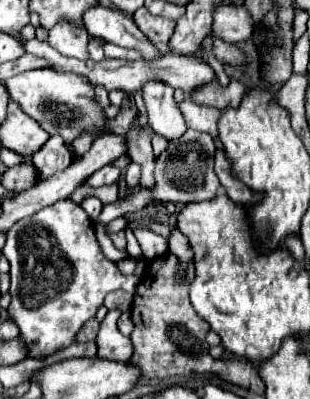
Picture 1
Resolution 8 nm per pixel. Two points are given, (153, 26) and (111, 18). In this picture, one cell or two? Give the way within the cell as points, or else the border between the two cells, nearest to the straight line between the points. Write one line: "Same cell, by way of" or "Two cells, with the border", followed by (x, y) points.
Two cells, with the border (132, 15), (141, 34), (157, 50), (159, 56)

